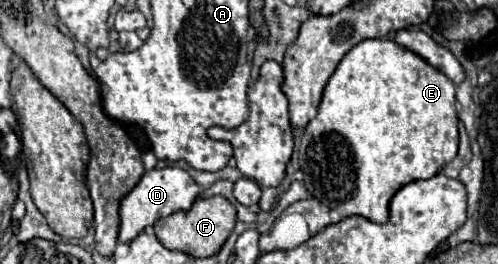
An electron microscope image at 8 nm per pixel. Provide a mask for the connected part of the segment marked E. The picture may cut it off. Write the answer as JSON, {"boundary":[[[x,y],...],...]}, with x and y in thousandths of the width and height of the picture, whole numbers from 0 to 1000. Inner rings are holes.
{"boundary":[[[735,148],[735,155],[723,155],[679,239],[675,269],[667,277],[663,307],[655,314],[655,337],[651,337],[651,360],[647,360],[647,383],[643,383],[643,405],[639,405],[639,436],[614,473],[610,511],[602,527],[598,610],[602,610],[602,640],[610,655],[606,686],[610,686],[614,716],[618,716],[618,731],[631,754],[647,761],[655,784],[679,799],[687,822],[723,814],[723,822],[735,822],[735,830],[743,830],[751,845],[775,845],[779,837],[783,754],[791,746],[791,731],[803,708],[811,708],[811,701],[819,701],[827,686],[839,686],[839,678],[871,670],[876,655],[884,655],[892,640],[892,625],[900,625],[916,595],[916,572],[920,572],[920,443],[916,443],[916,405],[912,405],[912,390],[916,390],[912,337],[916,337],[912,314],[892,277],[884,277],[884,261],[855,239],[831,193],[799,170],[791,148]]]}

